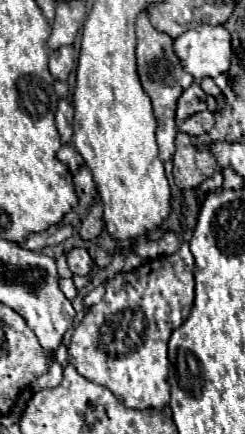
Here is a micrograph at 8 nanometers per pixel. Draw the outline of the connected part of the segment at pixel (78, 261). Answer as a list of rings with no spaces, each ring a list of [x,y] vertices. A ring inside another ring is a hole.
[[[72,247],[66,253],[66,261],[74,275],[88,275],[92,271],[92,257],[84,247]]]

